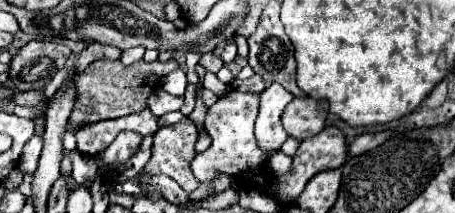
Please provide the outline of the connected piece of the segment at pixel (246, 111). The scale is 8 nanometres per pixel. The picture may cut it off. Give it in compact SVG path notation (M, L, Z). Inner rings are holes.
M232 89L226 97L220 97L206 113L204 119L204 129L208 131L208 135L212 137L212 145L202 151L196 153L196 157L190 163L190 169L194 173L194 177L198 179L200 185L211 182L213 175L218 175L222 171L230 177L238 177L242 181L248 179L248 175L254 173L252 177L252 187L260 189L260 191L268 191L270 183L272 183L272 175L266 169L268 163L268 153L264 153L254 139L254 121L258 115L258 95L256 93L240 93L236 89Z

